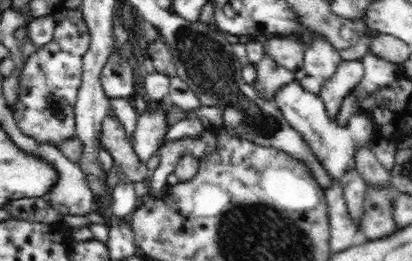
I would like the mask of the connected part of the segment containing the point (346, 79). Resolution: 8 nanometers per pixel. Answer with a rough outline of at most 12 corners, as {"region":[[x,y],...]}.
{"region":[[342,60],[321,88],[328,118],[361,82],[361,60]]}

